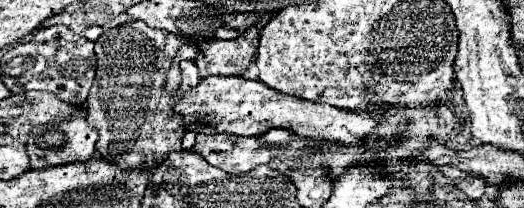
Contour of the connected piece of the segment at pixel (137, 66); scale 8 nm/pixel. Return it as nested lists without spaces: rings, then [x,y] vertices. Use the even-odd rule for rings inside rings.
[[[126,22],[104,32],[96,40],[96,80],[88,94],[88,122],[98,128],[96,148],[102,158],[120,168],[156,166],[168,152],[180,150],[182,132],[178,122],[174,128],[164,126],[164,118],[172,114],[172,96],[166,90],[166,72],[172,66],[176,50],[184,40],[172,32],[154,30],[144,22]]]

